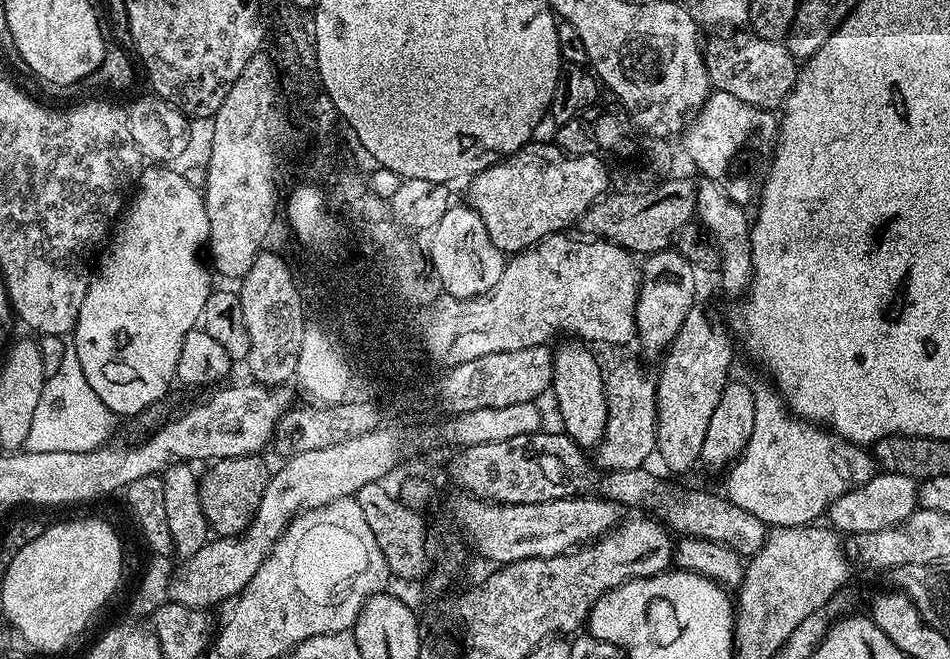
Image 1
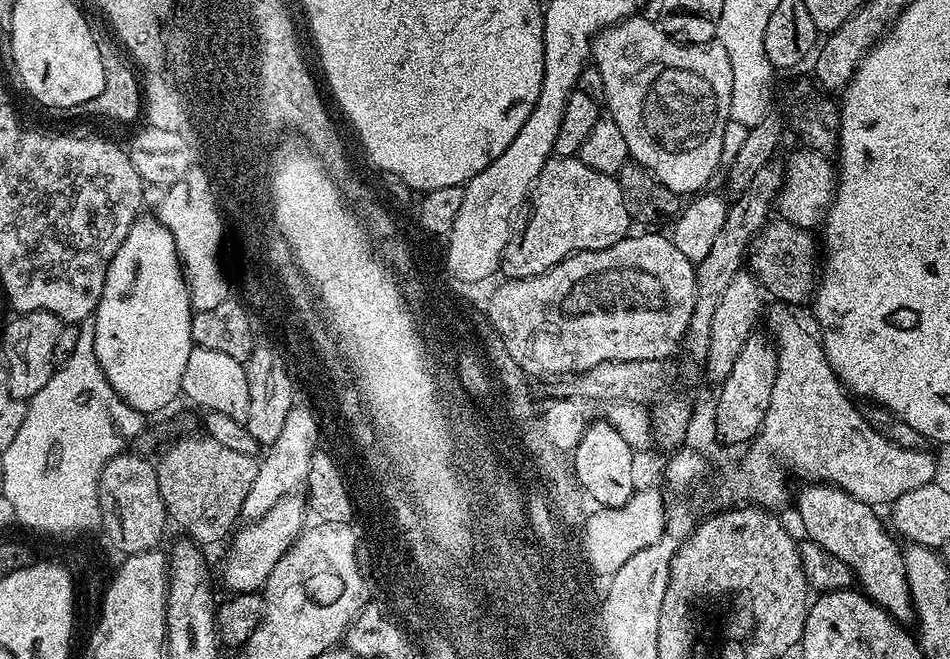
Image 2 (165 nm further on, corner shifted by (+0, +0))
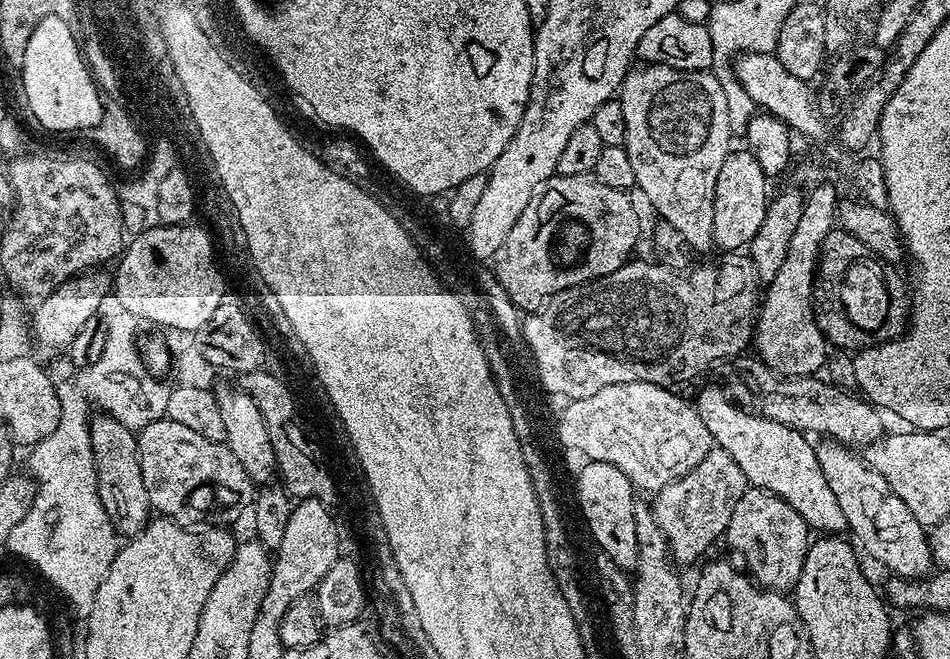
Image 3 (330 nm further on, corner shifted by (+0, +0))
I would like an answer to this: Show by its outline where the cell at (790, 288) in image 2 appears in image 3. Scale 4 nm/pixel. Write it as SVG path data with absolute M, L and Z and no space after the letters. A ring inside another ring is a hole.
M837 226L833 228L830 234L826 234L826 238L820 247L820 260L816 263L816 286L812 289L812 309L816 311L816 321L822 330L824 339L829 345L835 346L840 350L863 350L872 347L873 344L885 344L890 338L903 337L906 331L906 317L910 312L910 296L904 293L904 288L900 284L896 284L892 288L892 280L888 277L889 269L885 267L879 256L871 252L865 244L858 242L858 238L854 238L849 232Z

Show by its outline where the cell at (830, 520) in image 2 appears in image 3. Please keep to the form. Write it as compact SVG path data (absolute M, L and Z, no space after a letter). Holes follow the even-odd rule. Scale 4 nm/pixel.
M723 387L702 389L694 397L694 403L702 422L706 422L706 430L710 430L715 447L726 450L726 454L738 462L738 470L742 470L751 487L780 496L805 519L809 529L817 533L840 534L847 529L846 514L842 514L842 506L838 506L838 498L834 498L834 490L830 490L826 474L822 474L822 466L818 466L813 441L808 441L811 439L799 428L739 408L729 400Z

